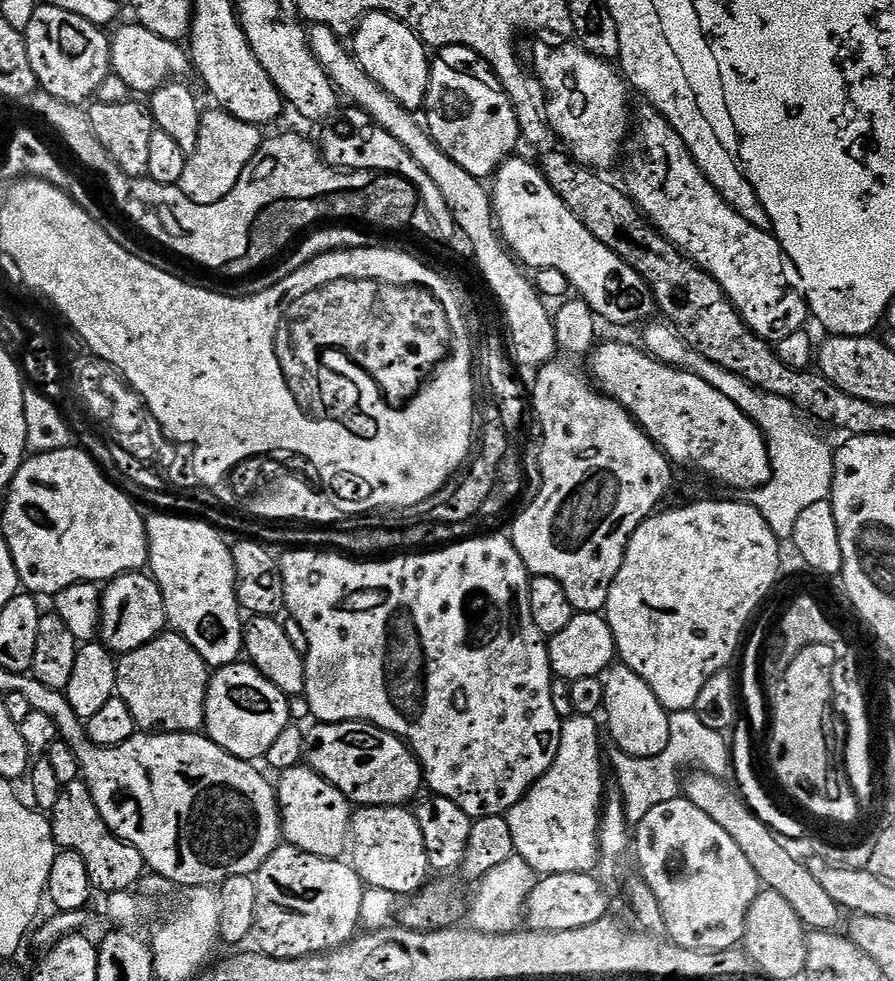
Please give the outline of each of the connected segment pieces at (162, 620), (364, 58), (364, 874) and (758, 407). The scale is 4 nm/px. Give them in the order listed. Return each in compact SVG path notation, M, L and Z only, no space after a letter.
M143 571L125 572L103 589L102 616L102 636L105 636L103 639L107 647L117 653L135 654L169 627L168 615L164 609L164 595L160 585L151 575Z
M370 12L361 17L353 38L352 54L370 78L374 78L380 86L405 109L418 111L425 105L432 69L428 60L427 45L417 35L415 29L387 12Z
M364 806L355 813L354 821L352 823L352 831L350 833L350 863L353 868L356 869L356 873L360 875L361 880L364 881L365 885L369 888L377 888L378 890L386 890L387 892L395 893L397 897L408 896L419 893L421 888L425 885L424 879L430 876L430 869L428 867L428 859L426 858L426 842L422 842L422 826L418 826L416 821L415 811L408 810L403 812L405 809L400 806Z
M649 323L644 332L643 347L657 360L672 365L673 368L683 368L685 372L693 372L698 378L710 382L714 390L726 394L734 406L738 406L758 425L768 443L768 456L772 460L772 476L768 483L755 489L757 501L772 500L772 512L768 525L770 530L782 542L791 541L797 522L815 504L820 504L832 495L832 461L834 459L833 445L828 445L816 432L811 432L800 421L801 413L797 406L787 401L785 397L772 396L760 391L755 385L736 373L724 368L714 361L706 359L701 353L696 353L678 335L675 327L667 323Z

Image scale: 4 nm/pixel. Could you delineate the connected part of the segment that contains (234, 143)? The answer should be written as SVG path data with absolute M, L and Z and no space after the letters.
M223 110L205 111L200 118L198 146L185 159L178 187L199 204L213 204L223 198L242 178L262 143L261 129L255 124L236 120Z

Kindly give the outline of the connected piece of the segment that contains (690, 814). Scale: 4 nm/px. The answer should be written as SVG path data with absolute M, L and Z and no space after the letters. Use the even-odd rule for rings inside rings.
M677 798L664 802L662 805L654 806L652 810L639 824L635 825L634 828L634 860L636 860L640 866L638 868L639 875L642 876L646 882L646 886L650 886L651 892L654 894L656 901L658 902L659 908L662 910L664 915L664 932L666 933L667 939L671 943L675 944L679 948L683 948L690 952L703 952L703 953L714 953L716 951L730 950L731 948L737 947L743 941L744 938L744 923L748 917L748 911L750 906L755 902L757 896L762 891L762 885L758 874L754 870L754 866L750 866L750 862L746 857L739 854L732 854L736 852L736 843L704 810L698 810L698 806L694 806L692 802L687 798ZM706 852L730 852L732 856L724 857L720 856L717 860L706 860Z

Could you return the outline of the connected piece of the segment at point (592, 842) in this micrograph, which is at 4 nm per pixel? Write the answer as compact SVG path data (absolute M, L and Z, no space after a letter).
M565 735L550 770L546 770L544 777L506 814L514 852L521 855L541 877L571 872L591 873L597 867L600 854L600 813L605 795L599 746Z

